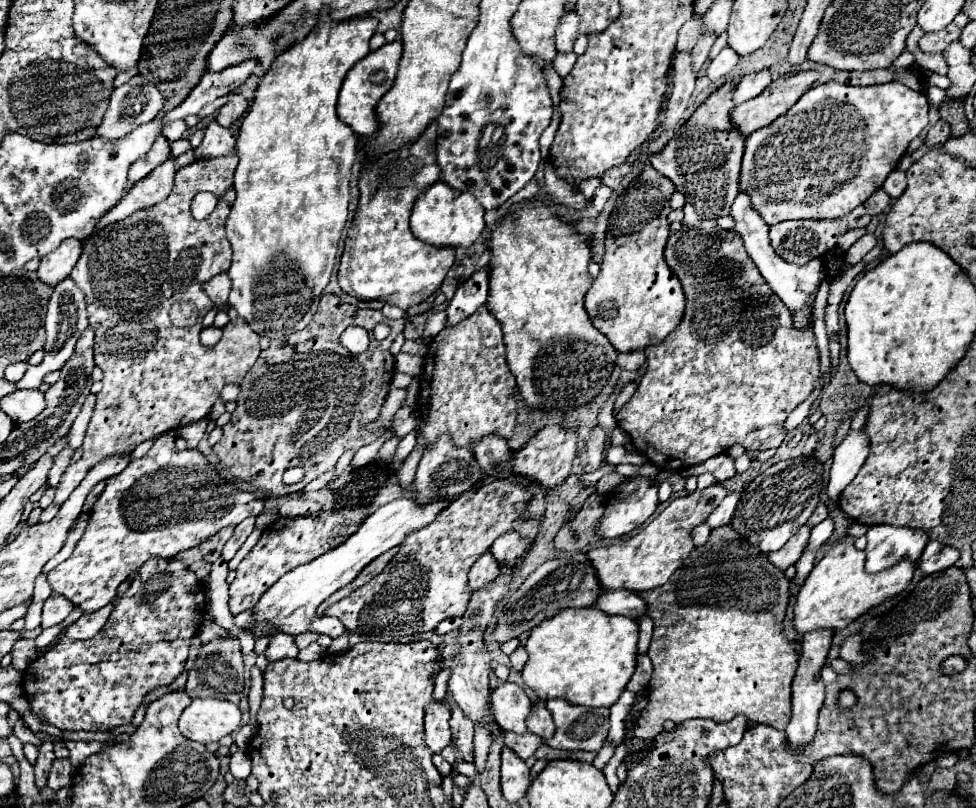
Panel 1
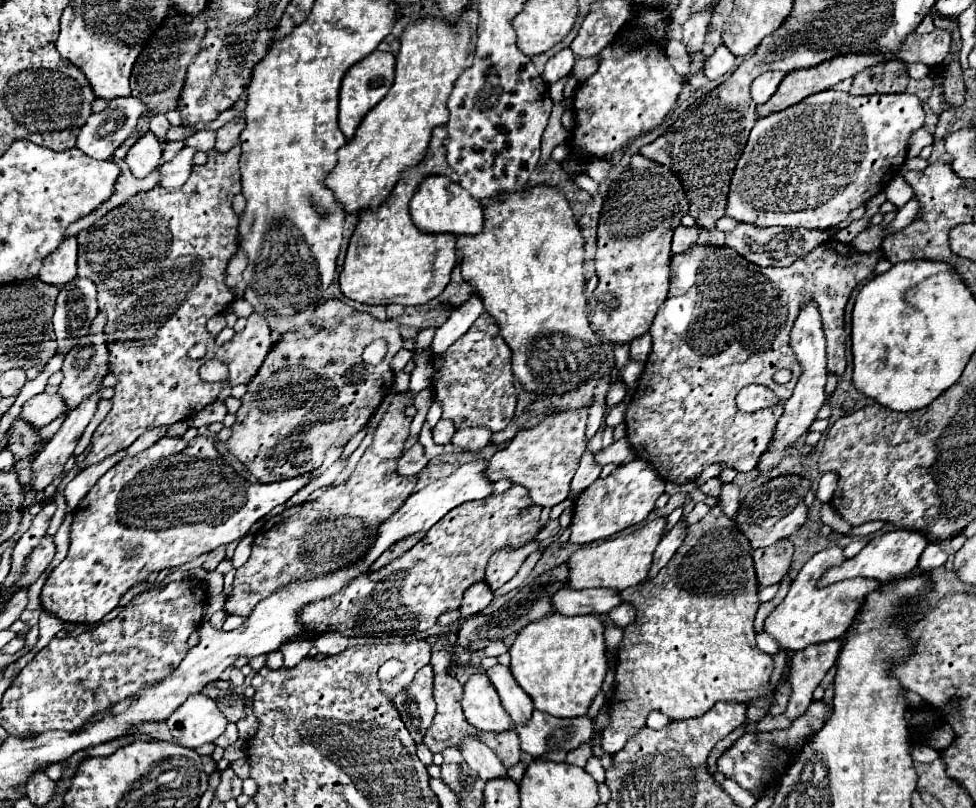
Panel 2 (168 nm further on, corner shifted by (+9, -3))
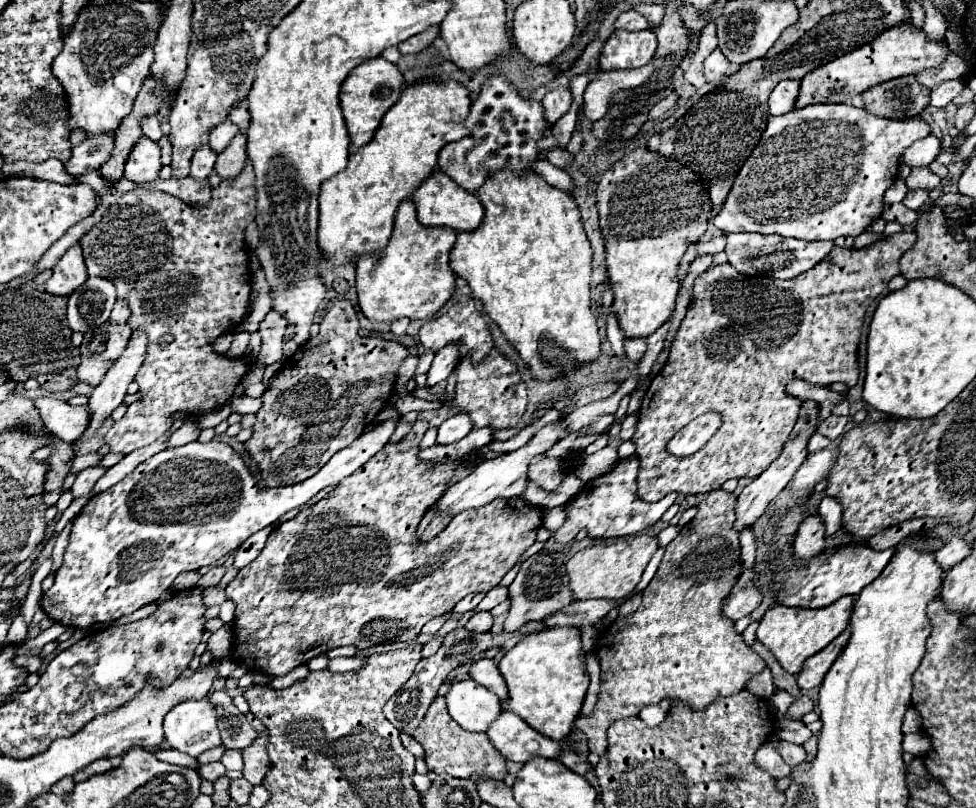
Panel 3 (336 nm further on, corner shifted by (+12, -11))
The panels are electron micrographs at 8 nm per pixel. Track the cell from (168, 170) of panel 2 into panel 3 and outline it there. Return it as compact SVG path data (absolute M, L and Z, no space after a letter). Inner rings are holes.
M202 145L196 155L192 157L192 171L190 177L198 177L198 179L206 179L216 163L216 153L210 149L210 145Z

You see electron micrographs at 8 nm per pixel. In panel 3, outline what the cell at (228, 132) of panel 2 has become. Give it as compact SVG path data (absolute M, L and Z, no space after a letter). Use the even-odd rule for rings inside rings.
M238 133L232 143L218 155L216 159L216 175L220 179L234 179L242 173L244 165L248 161L248 153L246 153L246 135Z

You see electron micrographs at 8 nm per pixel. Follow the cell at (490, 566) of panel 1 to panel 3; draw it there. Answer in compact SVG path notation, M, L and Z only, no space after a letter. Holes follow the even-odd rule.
M482 611L482 613L474 615L474 617L466 623L466 629L468 629L468 631L474 631L474 633L486 633L486 631L492 629L492 623L494 623L494 617L492 617L490 613Z

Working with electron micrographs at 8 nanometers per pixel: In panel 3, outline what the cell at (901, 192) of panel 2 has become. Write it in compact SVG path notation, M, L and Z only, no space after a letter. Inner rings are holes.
M914 189L914 191L908 191L908 195L904 197L902 203L904 203L908 209L918 211L920 207L926 205L928 199L930 199L930 191L928 191L928 189Z

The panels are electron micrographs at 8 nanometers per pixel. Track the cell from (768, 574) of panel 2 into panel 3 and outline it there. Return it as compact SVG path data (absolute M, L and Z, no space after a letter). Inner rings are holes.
M754 569L744 571L744 573L738 577L738 581L736 581L736 585L732 587L728 599L724 601L724 611L722 611L722 615L724 615L726 619L738 621L738 619L750 615L750 613L760 605L762 595L760 595L754 579L756 579Z

